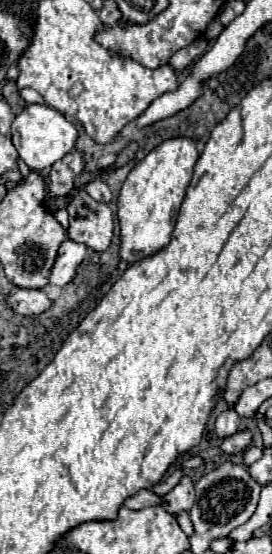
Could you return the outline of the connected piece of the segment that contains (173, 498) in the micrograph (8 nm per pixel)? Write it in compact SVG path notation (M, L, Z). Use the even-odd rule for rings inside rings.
M182 476L182 480L162 498L162 506L170 510L170 514L178 514L180 510L190 510L194 504L194 482L190 476Z

